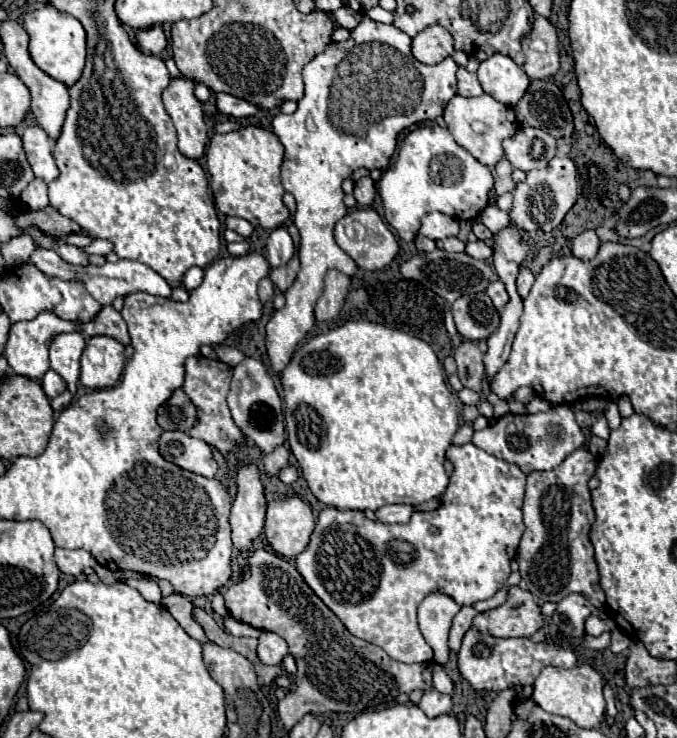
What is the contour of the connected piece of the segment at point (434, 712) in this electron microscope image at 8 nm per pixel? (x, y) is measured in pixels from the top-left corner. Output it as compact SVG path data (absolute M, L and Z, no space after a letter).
M428 690L422 700L418 702L422 712L428 718L436 718L440 714L450 714L452 712L452 698L448 694L440 694L436 690Z

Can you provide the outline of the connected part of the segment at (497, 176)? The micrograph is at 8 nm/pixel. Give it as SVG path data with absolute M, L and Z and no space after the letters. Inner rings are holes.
M502 158L498 162L498 166L494 168L494 188L496 188L498 196L502 196L506 192L512 192L516 188L516 184L512 180L512 170L514 168L512 168L512 164L506 158Z

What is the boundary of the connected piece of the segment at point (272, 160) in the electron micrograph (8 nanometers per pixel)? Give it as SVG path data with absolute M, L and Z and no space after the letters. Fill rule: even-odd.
M246 126L228 134L214 134L206 152L206 166L210 172L210 188L214 192L216 208L228 216L240 216L252 226L274 230L290 216L282 202L284 188L280 182L280 166L284 146L264 128Z

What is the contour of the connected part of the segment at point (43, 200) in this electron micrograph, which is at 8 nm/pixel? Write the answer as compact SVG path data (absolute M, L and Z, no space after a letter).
M34 178L34 182L30 182L22 194L18 196L18 200L24 204L26 210L34 212L34 210L44 210L48 206L48 184L40 178Z

